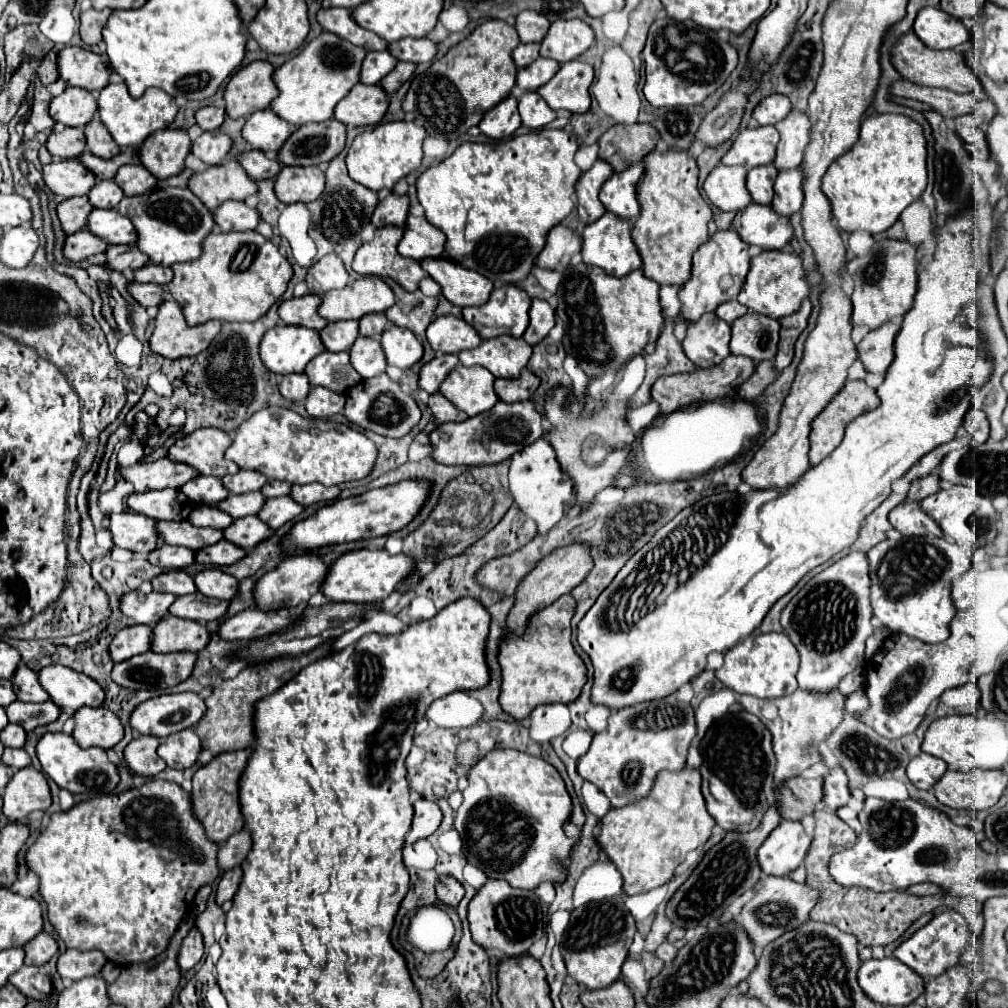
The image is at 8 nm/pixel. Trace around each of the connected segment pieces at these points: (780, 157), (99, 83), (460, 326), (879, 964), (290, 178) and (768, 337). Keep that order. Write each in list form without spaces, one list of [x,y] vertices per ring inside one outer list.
[[[792,110],[790,116],[786,116],[782,122],[776,124],[776,130],[780,132],[780,142],[776,148],[774,166],[778,170],[794,170],[802,162],[802,154],[806,144],[810,142],[810,120],[804,112]]]
[[[68,46],[60,50],[56,64],[60,80],[64,80],[68,86],[102,90],[110,78],[110,66],[104,62],[104,58],[84,48]]]
[[[450,314],[438,316],[434,322],[430,322],[426,330],[426,338],[438,356],[450,352],[458,354],[466,348],[476,348],[482,342],[478,332],[464,318]]]
[[[896,958],[866,960],[858,970],[860,988],[882,1006],[908,1006],[924,992],[924,980]]]
[[[284,166],[276,178],[274,192],[284,204],[314,202],[324,190],[324,172],[316,166]]]
[[[748,310],[748,314],[744,314],[732,324],[730,352],[748,356],[754,362],[772,360],[776,354],[778,332],[780,332],[778,320]]]

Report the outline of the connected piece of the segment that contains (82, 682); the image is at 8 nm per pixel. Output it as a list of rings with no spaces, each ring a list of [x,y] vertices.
[[[60,664],[42,668],[38,672],[38,682],[50,694],[52,702],[60,708],[72,708],[72,712],[82,706],[100,706],[104,702],[104,692],[98,682]]]

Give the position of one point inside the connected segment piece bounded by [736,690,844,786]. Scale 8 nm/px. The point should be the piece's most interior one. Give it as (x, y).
(798, 722)

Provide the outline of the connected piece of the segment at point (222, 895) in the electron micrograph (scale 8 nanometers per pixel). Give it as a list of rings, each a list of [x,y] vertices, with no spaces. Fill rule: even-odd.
[[[240,866],[232,868],[230,872],[224,872],[220,882],[218,882],[218,890],[216,890],[216,904],[224,904],[228,900],[232,900],[232,896],[236,894],[238,890],[238,884],[240,884],[240,878],[242,878],[242,870]]]

